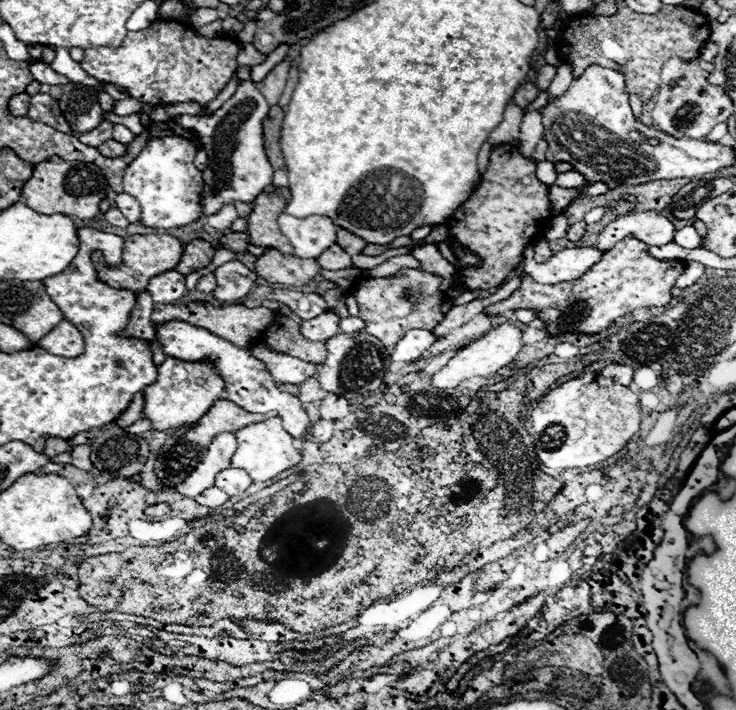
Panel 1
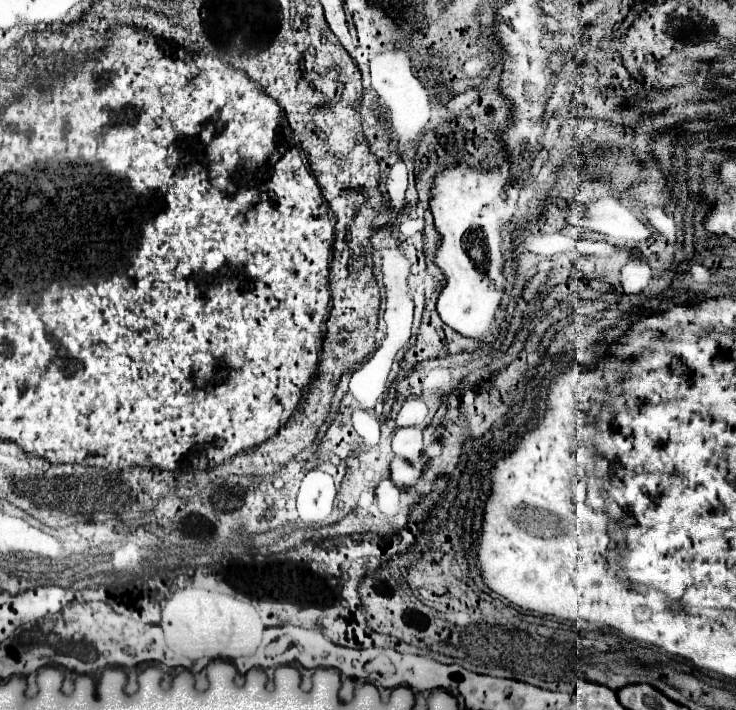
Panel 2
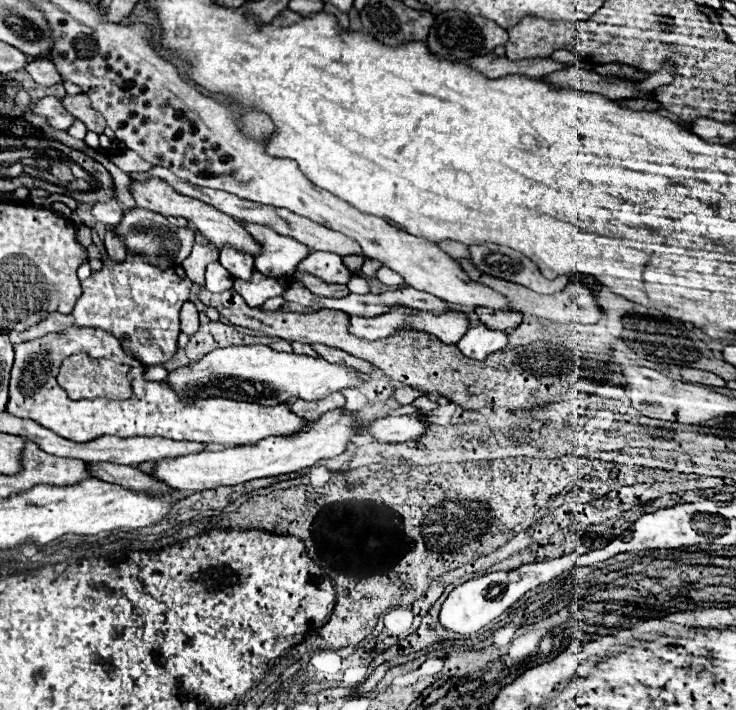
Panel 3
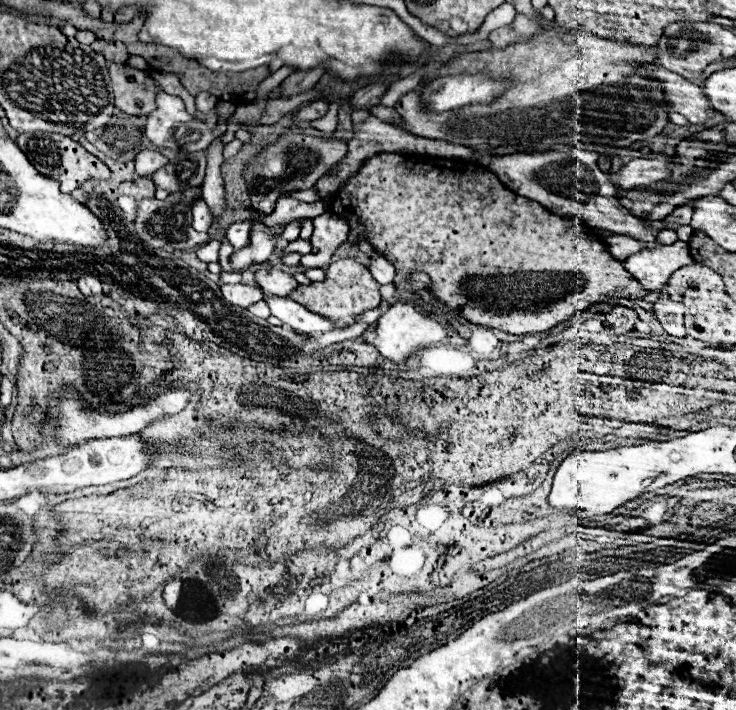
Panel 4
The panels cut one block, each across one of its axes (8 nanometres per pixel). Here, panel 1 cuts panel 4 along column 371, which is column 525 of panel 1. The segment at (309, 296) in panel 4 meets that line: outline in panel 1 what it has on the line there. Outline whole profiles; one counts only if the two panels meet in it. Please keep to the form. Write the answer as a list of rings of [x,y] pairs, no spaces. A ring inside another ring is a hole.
[[[628,236],[628,240],[620,240],[620,244],[616,244],[612,250],[604,252],[602,260],[596,262],[584,276],[564,282],[564,284],[538,284],[534,282],[528,274],[522,276],[520,280],[520,288],[504,302],[496,302],[492,306],[488,306],[484,310],[484,314],[488,316],[500,316],[508,310],[536,310],[538,318],[544,320],[546,324],[546,332],[548,336],[562,336],[562,334],[600,334],[604,330],[608,330],[612,324],[616,324],[622,316],[634,312],[636,308],[648,308],[648,306],[668,306],[668,302],[672,300],[672,288],[676,284],[676,278],[686,270],[688,262],[684,260],[656,260],[648,254],[648,244]]]

